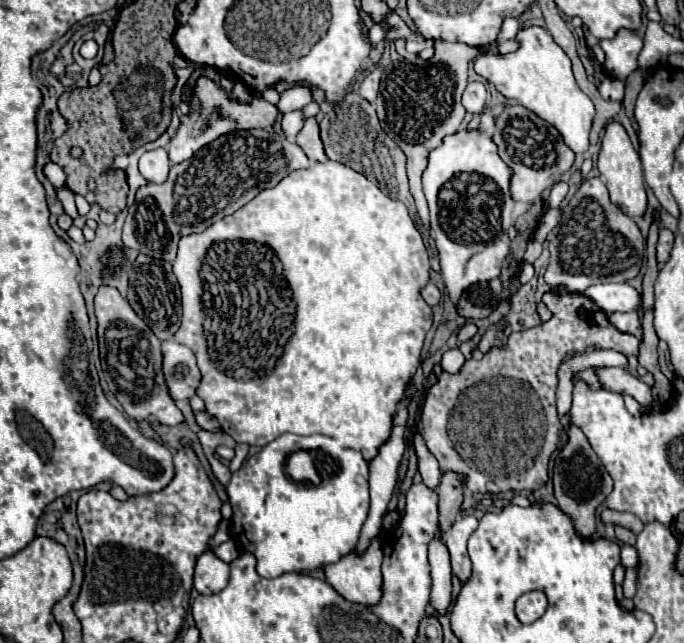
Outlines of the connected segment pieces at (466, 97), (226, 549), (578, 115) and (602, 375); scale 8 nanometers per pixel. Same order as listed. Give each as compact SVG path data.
M468 82L462 94L462 104L468 112L482 112L486 104L486 86L482 82Z
M233 539L228 540L213 550L216 556L221 560L224 560L226 563L232 562L232 560L236 559L240 555L238 544L236 544Z
M524 26L518 30L514 38L520 48L510 54L498 54L492 58L476 58L474 70L484 80L496 86L500 94L508 100L518 100L518 104L526 106L542 120L552 124L568 148L576 154L588 150L588 132L594 118L594 104L592 100L578 88L572 64L566 52L550 38L550 32L542 26Z
M598 368L598 378L606 390L630 394L638 404L646 404L646 400L652 400L650 386L646 386L638 376L630 374L624 368Z

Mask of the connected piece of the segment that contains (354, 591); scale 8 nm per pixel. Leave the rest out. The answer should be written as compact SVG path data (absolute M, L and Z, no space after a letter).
M374 538L362 556L354 552L324 568L328 584L348 602L376 606L382 600L382 548Z

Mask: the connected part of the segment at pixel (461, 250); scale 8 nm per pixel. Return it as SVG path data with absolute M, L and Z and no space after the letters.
M462 128L454 134L448 134L442 138L442 144L428 154L428 166L422 174L424 194L430 208L430 234L436 240L438 258L440 258L440 272L442 280L448 292L448 298L452 304L458 302L462 296L462 290L468 286L480 282L480 280L492 280L500 276L502 264L510 252L510 238L508 228L512 222L512 210L514 200L510 196L510 178L514 170L498 158L498 146L494 146L492 134L480 130L480 128Z

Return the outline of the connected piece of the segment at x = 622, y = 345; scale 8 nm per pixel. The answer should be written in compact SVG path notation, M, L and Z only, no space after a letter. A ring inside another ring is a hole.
M548 290L544 294L544 302L548 302L548 310L552 312L552 318L546 324L510 334L506 348L500 350L494 348L488 354L484 354L482 360L466 360L464 368L458 374L442 372L438 382L426 394L420 420L426 448L438 458L442 472L454 470L458 474L464 474L464 482L470 492L484 494L484 492L508 492L508 490L536 490L548 482L548 462L552 452L558 448L562 436L562 426L556 416L558 368L562 362L570 360L574 354L592 350L618 350L624 354L638 356L642 340L632 334L620 332L606 318L606 314L586 296L562 290ZM526 382L540 398L544 412L530 412L530 390L526 390Z

